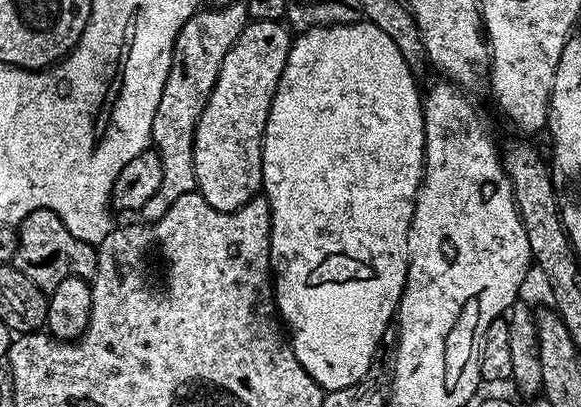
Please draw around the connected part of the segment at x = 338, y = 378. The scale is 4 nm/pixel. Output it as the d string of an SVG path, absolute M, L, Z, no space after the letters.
M359 20L352 24L321 26L301 31L291 41L288 60L272 100L270 115L266 121L267 134L262 137L262 190L270 202L270 269L274 283L274 300L278 303L281 321L288 327L294 355L302 367L316 380L323 391L348 388L366 375L375 354L379 353L382 337L396 318L398 301L406 287L406 264L410 223L414 220L414 199L422 184L422 171L426 168L426 137L422 115L423 95L418 94L414 83L415 71L400 56L400 48L376 24Z

